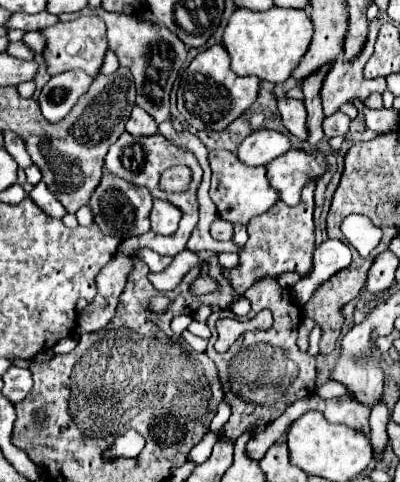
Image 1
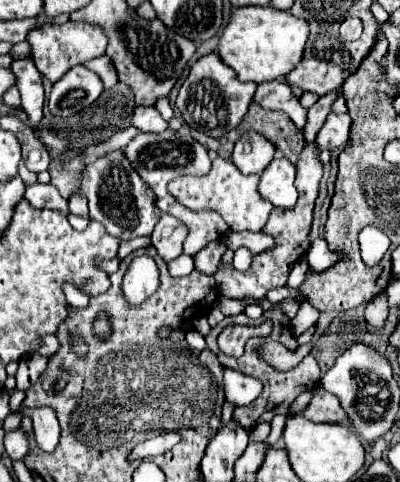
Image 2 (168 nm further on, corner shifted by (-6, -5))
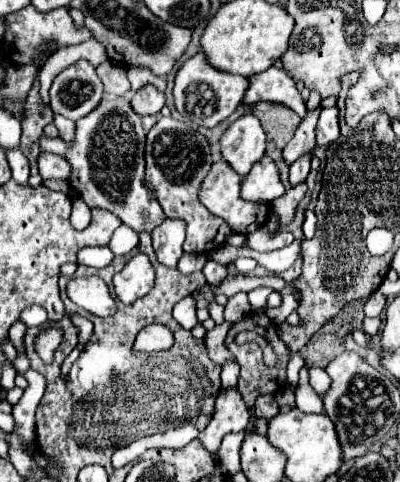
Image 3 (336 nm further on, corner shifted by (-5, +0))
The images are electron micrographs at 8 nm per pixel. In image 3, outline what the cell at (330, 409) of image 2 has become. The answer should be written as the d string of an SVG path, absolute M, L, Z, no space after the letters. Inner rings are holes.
M309 369L309 385L323 397L329 389L329 375L325 373L325 369Z

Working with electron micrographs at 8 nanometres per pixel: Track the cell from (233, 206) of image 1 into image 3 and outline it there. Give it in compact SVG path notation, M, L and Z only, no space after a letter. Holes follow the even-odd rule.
M225 161L213 163L207 179L203 181L201 187L201 203L217 217L221 217L235 233L253 233L255 229L263 227L267 217L269 217L269 207L261 205L261 203L249 203L249 201L241 201L239 197L241 191L241 177L237 173L233 173L229 169L229 165L225 165Z

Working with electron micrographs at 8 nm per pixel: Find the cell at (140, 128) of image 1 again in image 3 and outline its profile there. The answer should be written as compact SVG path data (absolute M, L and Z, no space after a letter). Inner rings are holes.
M145 85L133 95L131 105L139 115L157 115L165 105L165 93L157 91L153 85Z

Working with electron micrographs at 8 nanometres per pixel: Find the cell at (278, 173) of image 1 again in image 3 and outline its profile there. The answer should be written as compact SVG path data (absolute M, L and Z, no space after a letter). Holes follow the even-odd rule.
M269 155L261 157L241 183L241 199L255 203L271 203L285 193L277 167Z

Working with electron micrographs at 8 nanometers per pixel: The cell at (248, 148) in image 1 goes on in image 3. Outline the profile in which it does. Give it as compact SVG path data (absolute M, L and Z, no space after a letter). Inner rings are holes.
M243 115L229 125L219 139L223 159L245 177L253 163L265 155L265 133L253 115Z

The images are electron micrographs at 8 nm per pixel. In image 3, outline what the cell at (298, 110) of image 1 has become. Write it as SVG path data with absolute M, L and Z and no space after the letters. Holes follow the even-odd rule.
M269 67L265 73L257 73L249 77L249 89L245 91L243 103L257 101L273 101L289 105L299 117L305 117L307 107L295 87L295 81L287 75L287 71L279 67Z

